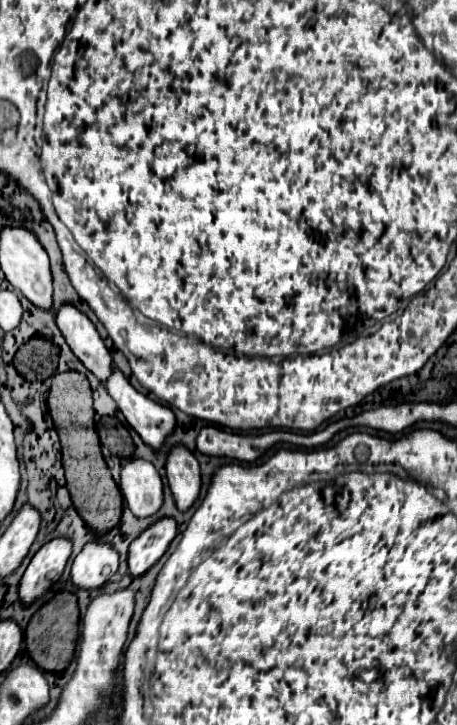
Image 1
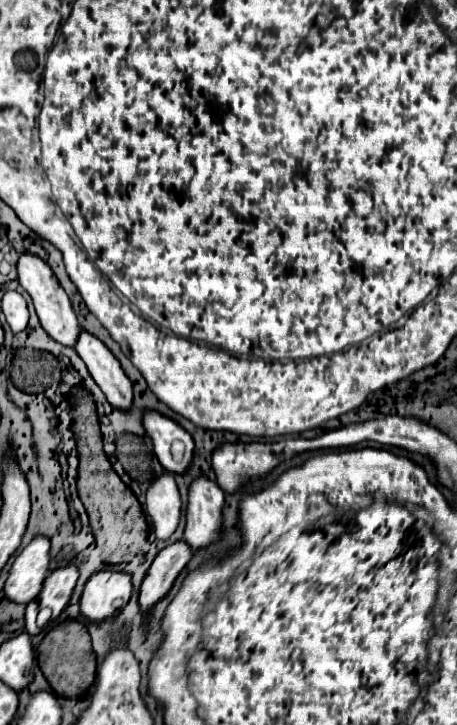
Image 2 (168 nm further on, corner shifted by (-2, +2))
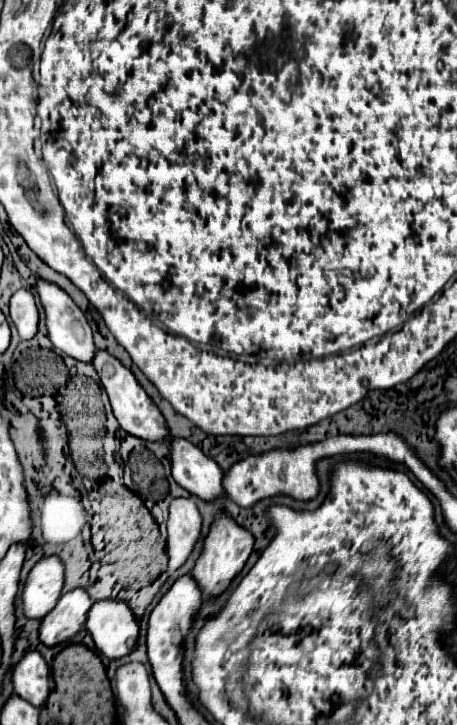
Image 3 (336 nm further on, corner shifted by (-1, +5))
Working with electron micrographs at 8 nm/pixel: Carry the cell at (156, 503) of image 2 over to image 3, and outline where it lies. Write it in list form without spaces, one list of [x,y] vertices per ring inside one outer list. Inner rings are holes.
[[[173,499],[169,507],[169,521],[167,521],[167,555],[169,555],[169,569],[175,571],[189,559],[195,543],[201,539],[201,525],[203,519],[195,505],[195,499]]]

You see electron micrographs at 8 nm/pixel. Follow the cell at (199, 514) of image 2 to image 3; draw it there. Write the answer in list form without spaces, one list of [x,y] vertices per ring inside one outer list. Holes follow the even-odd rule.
[[[221,513],[213,523],[209,537],[203,543],[203,553],[193,569],[193,579],[197,581],[203,595],[209,599],[217,599],[231,585],[231,581],[243,571],[251,551],[253,551],[253,535],[247,529],[235,525],[235,521],[227,513]]]

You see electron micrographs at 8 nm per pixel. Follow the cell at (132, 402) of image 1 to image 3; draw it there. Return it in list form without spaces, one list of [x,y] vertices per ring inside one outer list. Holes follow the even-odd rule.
[[[175,439],[171,445],[173,479],[191,495],[203,501],[215,501],[225,495],[223,469],[201,453],[199,447],[187,439]]]

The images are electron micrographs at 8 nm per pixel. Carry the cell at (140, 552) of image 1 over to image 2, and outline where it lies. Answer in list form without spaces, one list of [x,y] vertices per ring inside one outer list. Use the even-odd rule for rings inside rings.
[[[176,540],[170,542],[166,548],[158,550],[142,584],[140,584],[140,606],[144,614],[150,612],[150,608],[170,590],[174,578],[184,570],[192,556],[192,550],[188,542]]]

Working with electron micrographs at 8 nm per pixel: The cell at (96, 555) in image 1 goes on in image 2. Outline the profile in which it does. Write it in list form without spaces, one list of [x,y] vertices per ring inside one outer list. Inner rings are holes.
[[[116,570],[94,572],[84,582],[84,590],[80,596],[80,612],[94,622],[112,618],[128,602],[130,592],[130,574]]]

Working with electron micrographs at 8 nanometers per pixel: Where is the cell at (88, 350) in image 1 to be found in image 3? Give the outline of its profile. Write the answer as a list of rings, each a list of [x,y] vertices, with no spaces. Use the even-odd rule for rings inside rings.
[[[97,351],[95,355],[95,361],[93,361],[93,367],[97,369],[99,377],[101,377],[101,383],[109,395],[109,401],[111,401],[111,407],[113,407],[113,413],[121,425],[123,431],[127,431],[129,435],[133,437],[139,437],[139,439],[145,439],[145,441],[155,441],[155,443],[171,443],[173,439],[169,437],[169,429],[167,429],[167,423],[165,423],[165,417],[161,415],[159,407],[151,401],[151,397],[143,391],[143,387],[135,381],[133,373],[121,365],[121,361],[117,361],[113,355],[109,355],[107,351]]]

